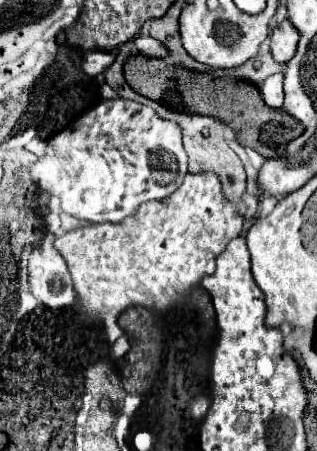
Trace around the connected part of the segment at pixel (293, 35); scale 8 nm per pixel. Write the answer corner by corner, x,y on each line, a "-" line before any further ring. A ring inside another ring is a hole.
283,20
273,32
271,32
271,54
273,60
287,64
297,50
297,42
299,42
299,32
293,28
293,24
289,20

